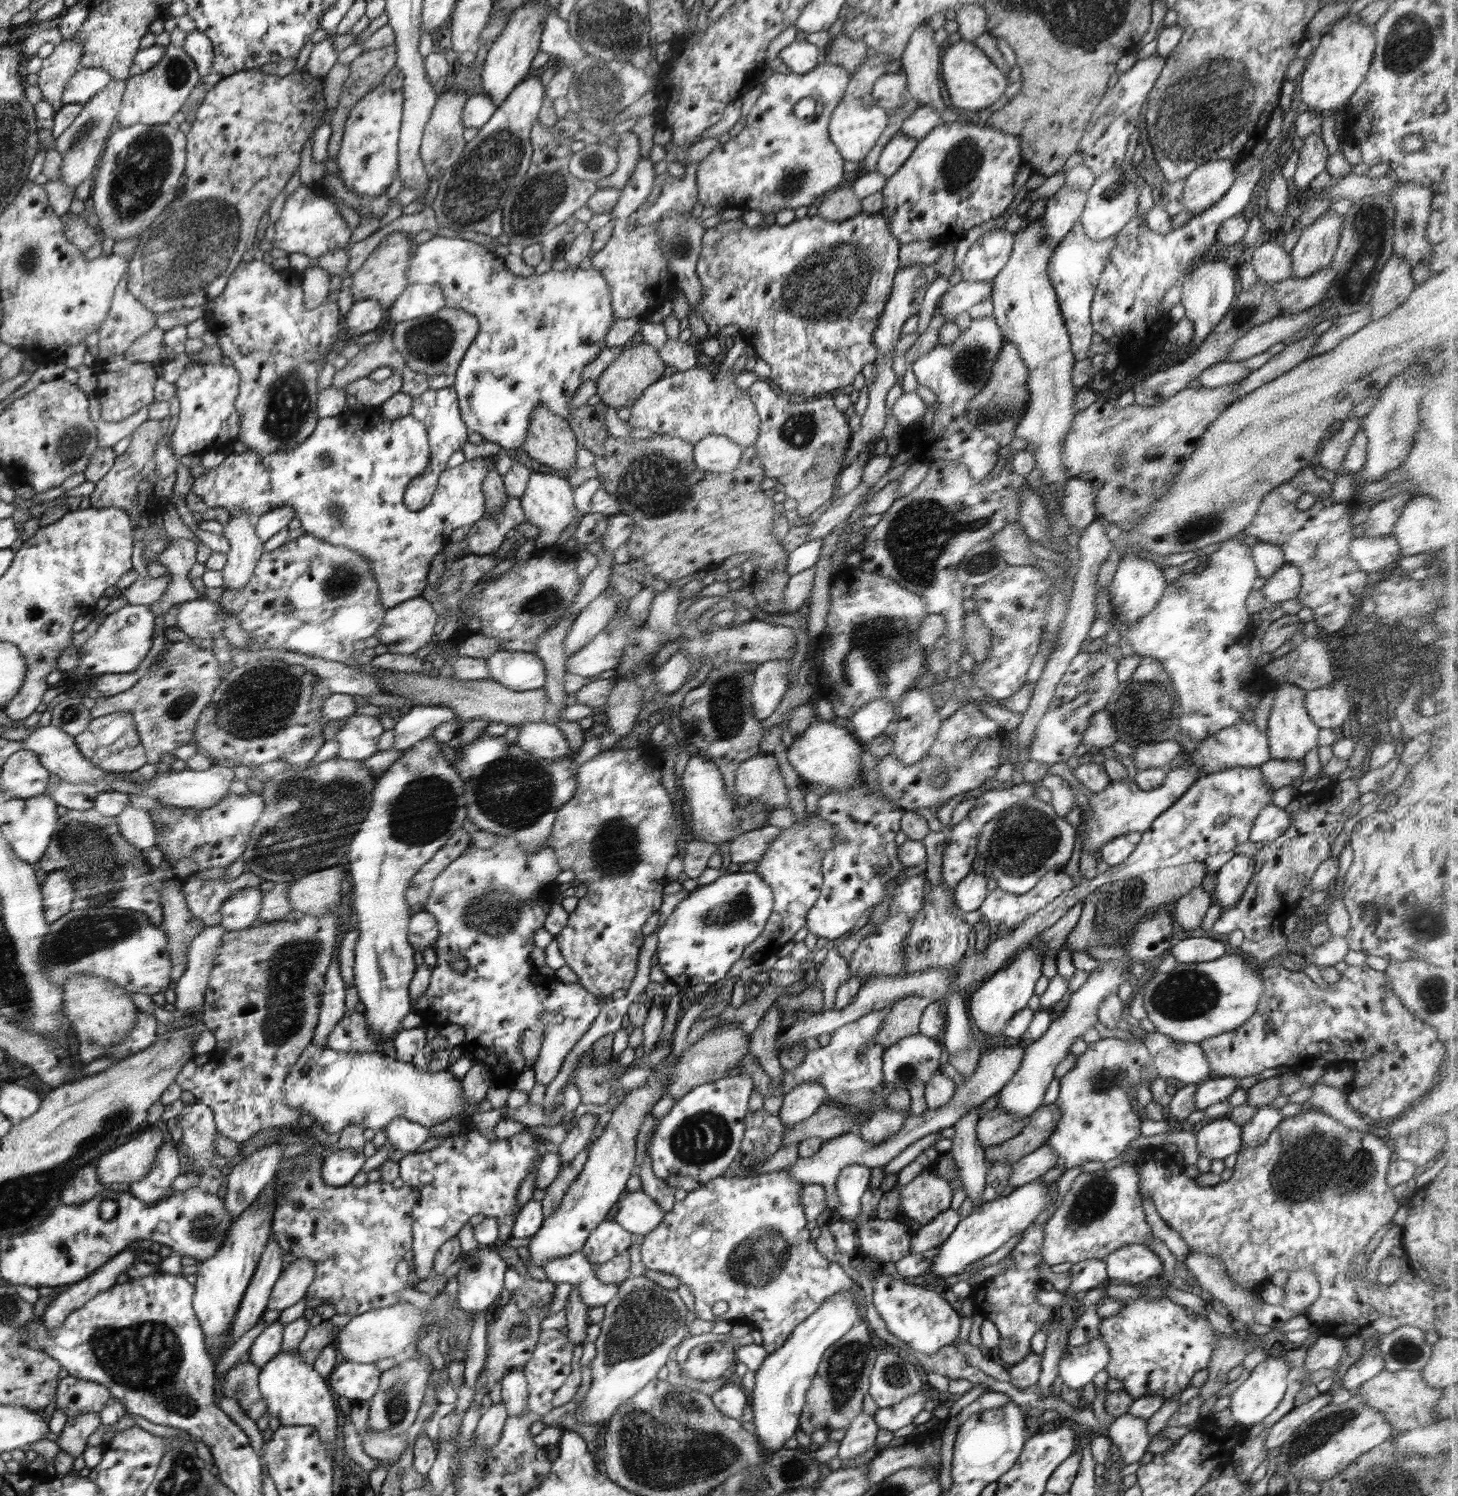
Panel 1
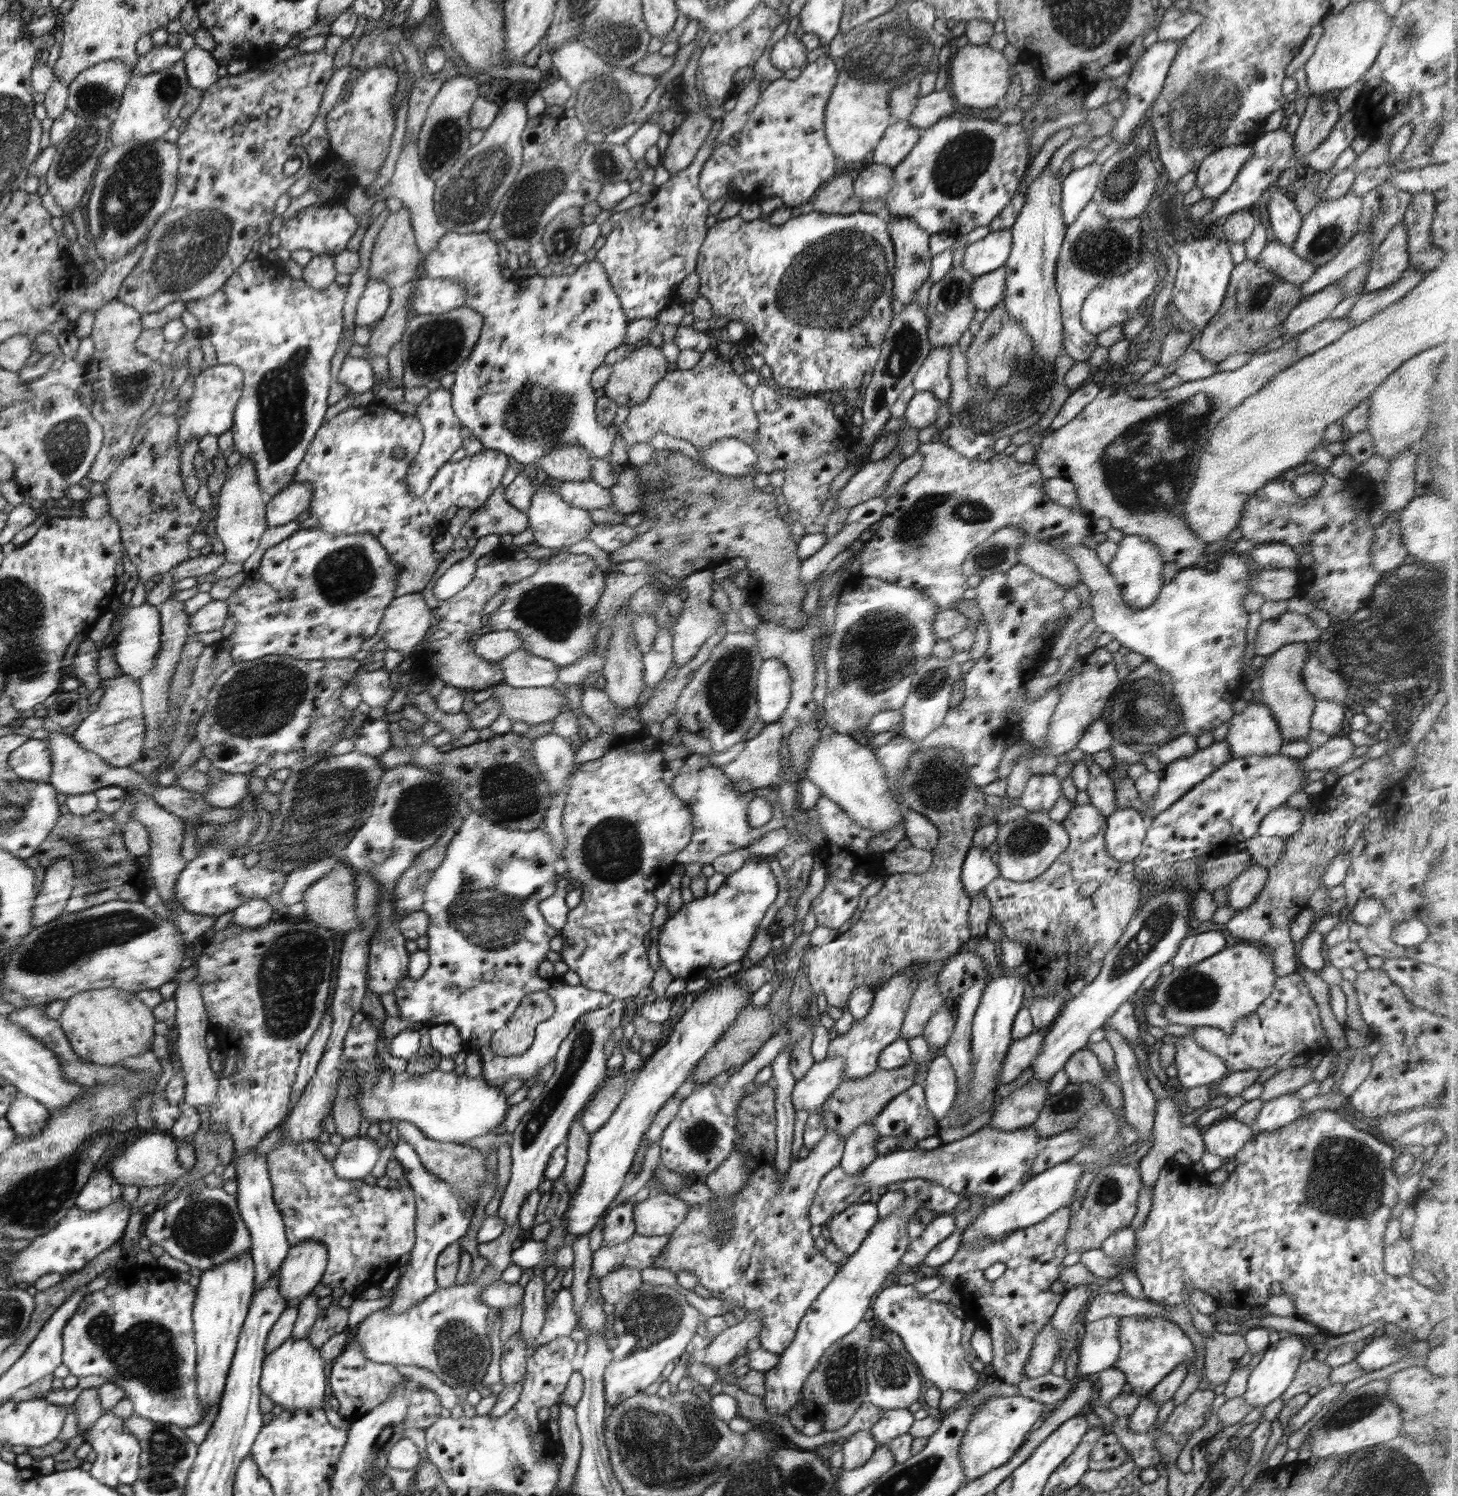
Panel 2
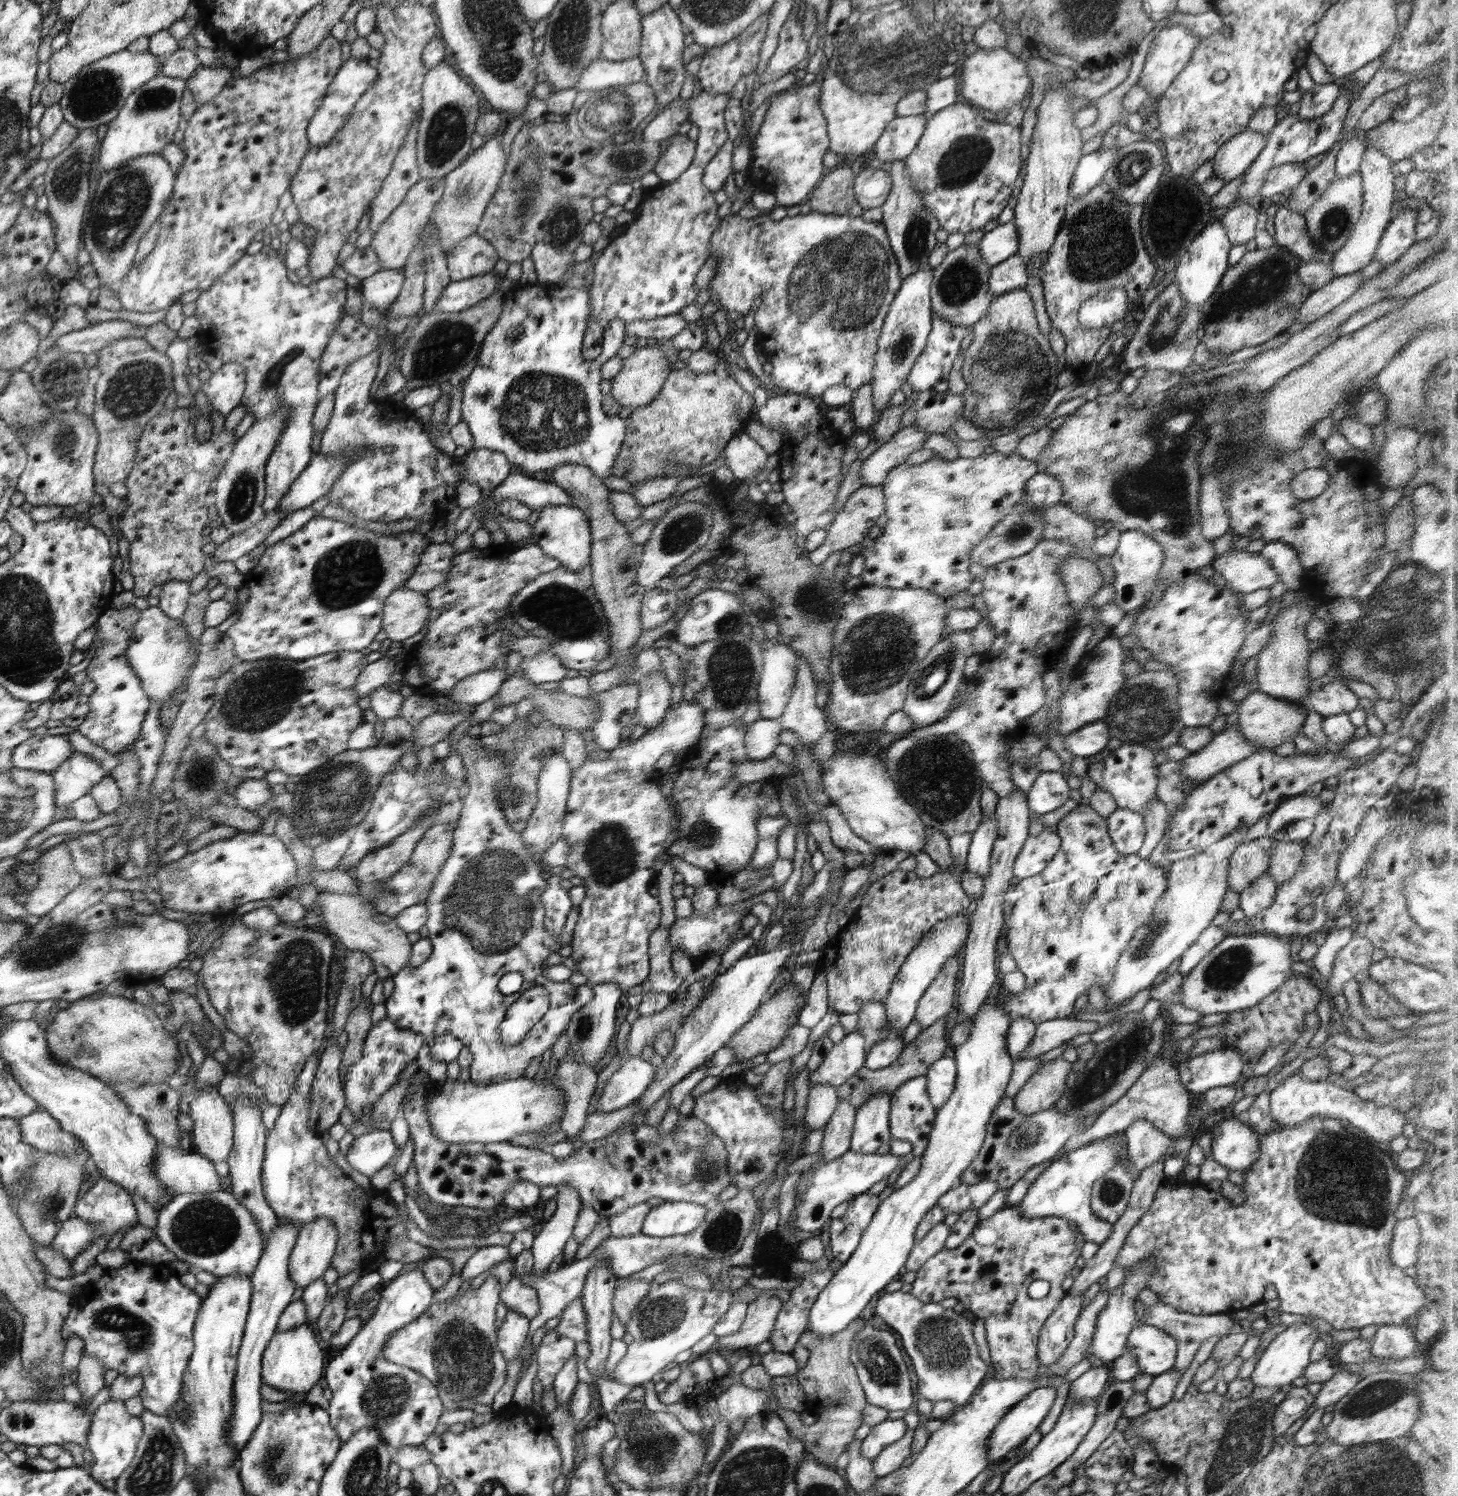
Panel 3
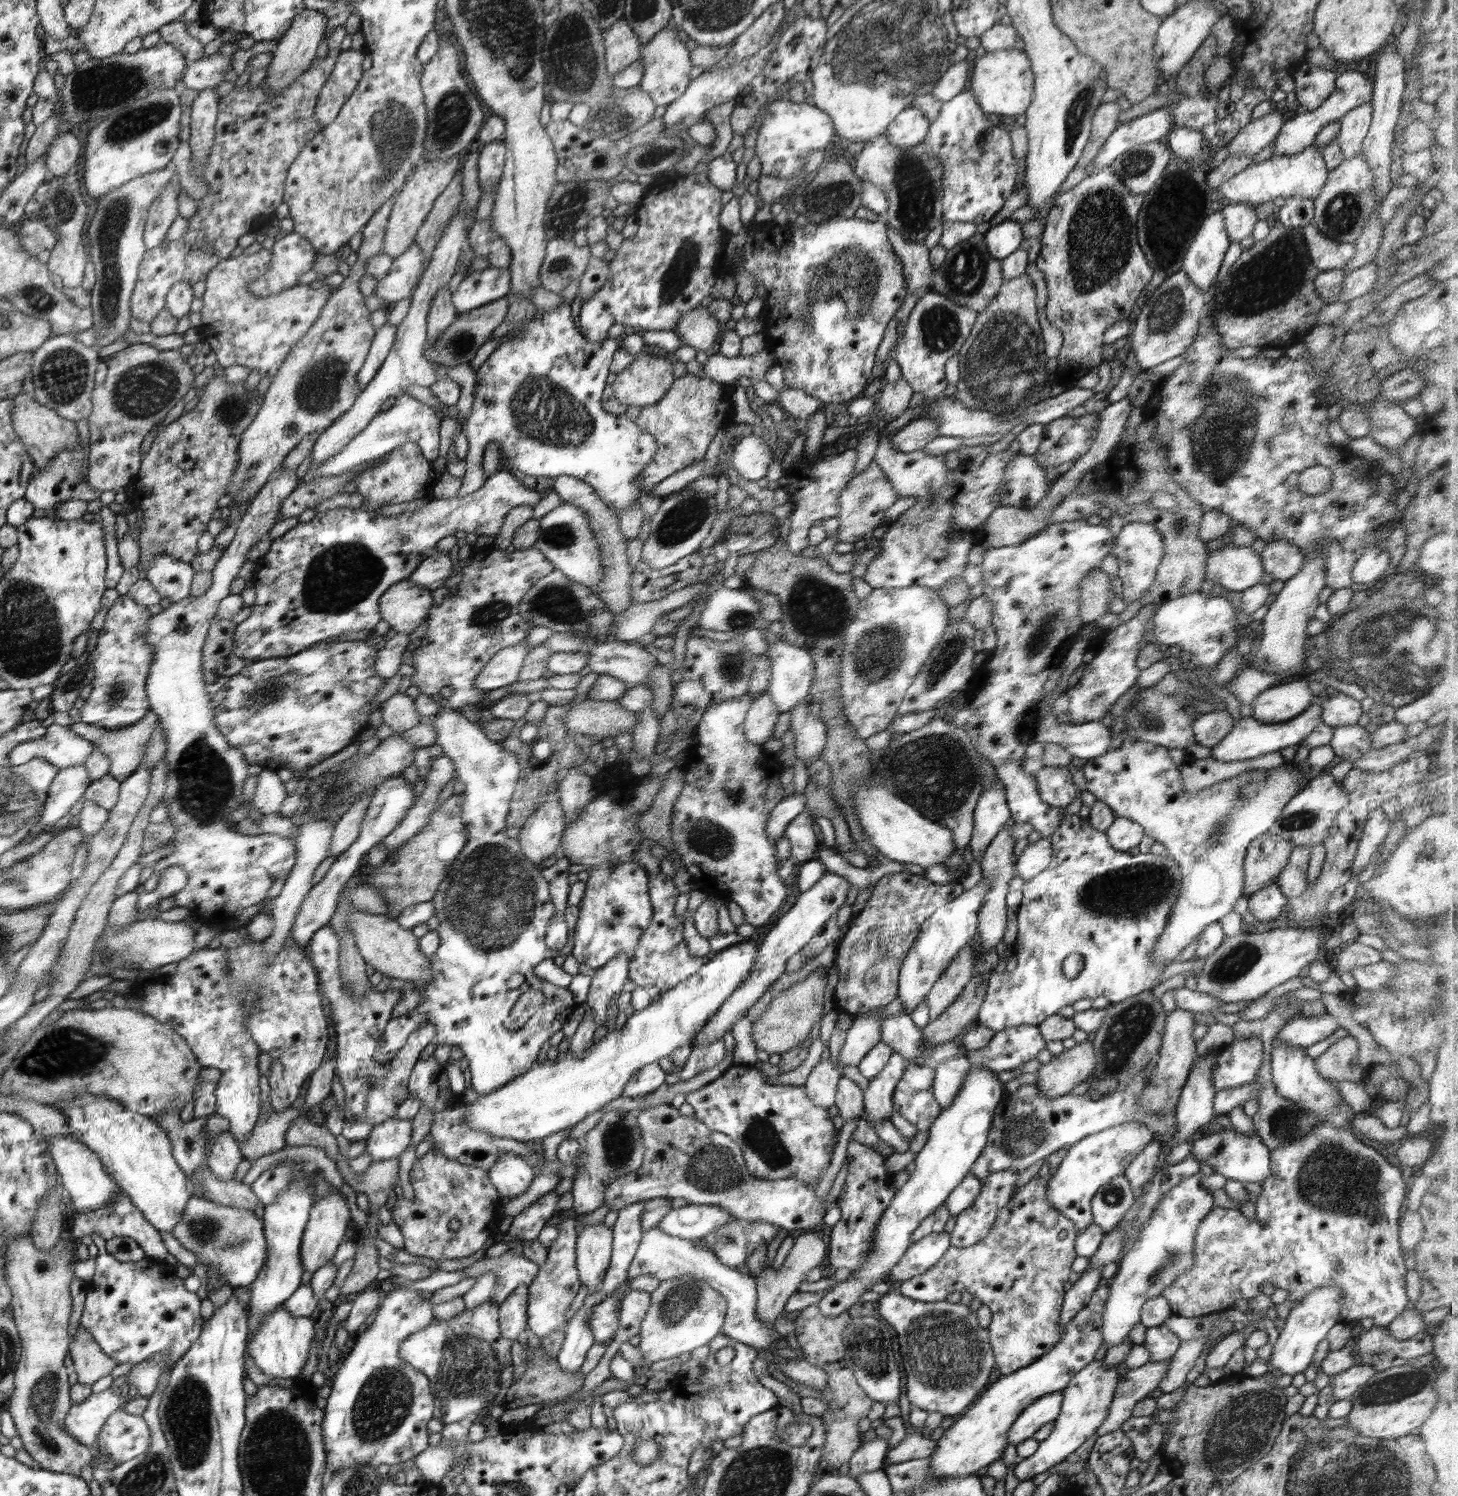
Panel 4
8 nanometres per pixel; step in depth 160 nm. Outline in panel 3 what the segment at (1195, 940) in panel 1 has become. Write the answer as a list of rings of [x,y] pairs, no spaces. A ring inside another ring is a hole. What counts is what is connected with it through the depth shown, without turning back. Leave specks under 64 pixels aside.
[[[1212,924],[1206,928],[1198,940],[1191,944],[1191,947],[1179,958],[1178,973],[1182,976],[1188,974],[1213,948],[1216,948],[1224,940],[1224,931],[1224,927]]]

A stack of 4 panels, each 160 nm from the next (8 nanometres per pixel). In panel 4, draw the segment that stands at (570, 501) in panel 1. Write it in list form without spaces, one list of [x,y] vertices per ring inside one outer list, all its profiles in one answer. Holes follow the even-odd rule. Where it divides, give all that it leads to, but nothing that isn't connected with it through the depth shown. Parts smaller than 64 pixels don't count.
[[[562,502],[539,520],[538,540],[534,544],[548,561],[552,562],[555,570],[564,574],[568,579],[584,585],[588,591],[595,594],[603,579],[604,567],[602,549],[599,540],[591,527],[591,520],[579,505]]]

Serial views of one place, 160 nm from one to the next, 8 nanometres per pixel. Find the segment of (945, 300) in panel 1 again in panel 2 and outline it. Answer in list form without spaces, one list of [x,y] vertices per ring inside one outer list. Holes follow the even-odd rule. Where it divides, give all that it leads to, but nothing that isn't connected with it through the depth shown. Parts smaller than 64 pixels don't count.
[[[1004,267],[975,277],[970,293],[972,302],[978,309],[990,311],[997,304],[1003,302],[1006,285],[1007,276],[1005,275]]]

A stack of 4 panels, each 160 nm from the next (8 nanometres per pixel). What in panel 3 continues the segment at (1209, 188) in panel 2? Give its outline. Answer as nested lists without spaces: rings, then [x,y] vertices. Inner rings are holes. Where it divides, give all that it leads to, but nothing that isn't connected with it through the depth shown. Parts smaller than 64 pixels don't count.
[[[1247,129],[1232,136],[1228,143],[1218,149],[1212,162],[1215,176],[1225,180],[1225,184],[1241,176],[1257,159],[1268,141],[1268,133]]]

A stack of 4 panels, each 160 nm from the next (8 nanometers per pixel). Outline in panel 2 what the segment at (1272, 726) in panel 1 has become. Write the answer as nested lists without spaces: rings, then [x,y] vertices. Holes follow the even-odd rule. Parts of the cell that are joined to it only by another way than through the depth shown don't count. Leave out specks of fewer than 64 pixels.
[[[1293,642],[1279,648],[1268,655],[1257,676],[1260,678],[1260,694],[1264,697],[1264,705],[1268,706],[1280,727],[1283,744],[1306,740],[1312,730],[1311,718],[1315,699],[1308,692],[1302,680],[1302,669],[1307,659],[1307,643]]]

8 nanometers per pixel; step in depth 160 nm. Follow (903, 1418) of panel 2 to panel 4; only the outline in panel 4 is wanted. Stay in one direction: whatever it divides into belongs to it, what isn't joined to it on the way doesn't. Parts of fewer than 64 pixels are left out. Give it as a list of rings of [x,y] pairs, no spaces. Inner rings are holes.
[[[876,1437],[861,1447],[849,1460],[850,1476],[860,1476],[863,1472],[874,1472],[883,1468],[883,1461],[888,1452],[888,1440]]]

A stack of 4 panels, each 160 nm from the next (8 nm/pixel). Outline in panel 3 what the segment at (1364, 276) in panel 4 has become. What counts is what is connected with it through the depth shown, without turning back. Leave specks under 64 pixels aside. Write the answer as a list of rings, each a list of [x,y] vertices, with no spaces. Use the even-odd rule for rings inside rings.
[[[1360,272],[1334,277],[1326,286],[1308,295],[1302,303],[1297,322],[1314,322],[1323,314],[1328,314],[1341,302],[1348,300],[1361,287],[1362,281]]]

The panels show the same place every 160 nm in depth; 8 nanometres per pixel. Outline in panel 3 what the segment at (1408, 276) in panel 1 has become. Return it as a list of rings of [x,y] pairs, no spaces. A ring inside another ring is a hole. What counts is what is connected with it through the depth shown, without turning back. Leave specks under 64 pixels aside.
[[[1406,210],[1401,212],[1398,216],[1394,216],[1390,221],[1390,224],[1386,227],[1385,233],[1380,239],[1375,259],[1382,261],[1385,264],[1385,268],[1394,264],[1398,258],[1400,258],[1414,243],[1416,240],[1416,211]]]

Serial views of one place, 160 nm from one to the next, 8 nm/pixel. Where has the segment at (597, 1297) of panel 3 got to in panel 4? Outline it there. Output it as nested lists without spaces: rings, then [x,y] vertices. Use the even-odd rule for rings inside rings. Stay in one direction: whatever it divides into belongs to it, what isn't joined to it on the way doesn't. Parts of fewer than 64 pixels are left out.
[[[604,1223],[585,1225],[579,1232],[576,1246],[579,1276],[588,1288],[588,1295],[601,1287],[613,1249],[613,1229]]]

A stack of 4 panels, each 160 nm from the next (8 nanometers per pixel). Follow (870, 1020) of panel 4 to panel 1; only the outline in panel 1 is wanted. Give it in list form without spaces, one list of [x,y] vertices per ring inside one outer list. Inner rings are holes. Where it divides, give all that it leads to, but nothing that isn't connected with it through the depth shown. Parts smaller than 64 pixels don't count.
[[[800,1084],[784,1095],[779,1117],[784,1126],[792,1126],[813,1115],[825,1103],[822,1084]]]

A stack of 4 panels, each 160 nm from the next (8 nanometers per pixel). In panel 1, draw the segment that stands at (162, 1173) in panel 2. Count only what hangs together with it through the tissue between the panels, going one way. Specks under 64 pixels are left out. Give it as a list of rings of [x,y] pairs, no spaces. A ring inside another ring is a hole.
[[[147,1130],[104,1154],[94,1165],[100,1182],[108,1187],[114,1182],[130,1184],[144,1178],[154,1165],[158,1148],[164,1143],[162,1133],[158,1130]]]

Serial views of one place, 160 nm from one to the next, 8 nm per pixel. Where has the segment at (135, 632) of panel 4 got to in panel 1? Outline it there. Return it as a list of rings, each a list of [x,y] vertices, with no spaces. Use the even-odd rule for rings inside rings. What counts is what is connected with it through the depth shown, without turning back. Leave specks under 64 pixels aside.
[[[130,711],[113,712],[90,721],[90,724],[75,737],[79,751],[101,769],[113,773],[131,773],[138,771],[146,763],[146,748],[139,736],[135,719]]]

